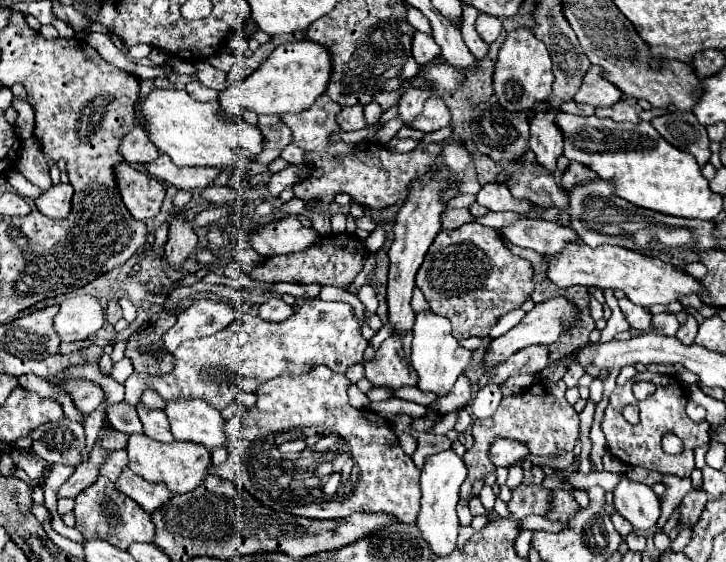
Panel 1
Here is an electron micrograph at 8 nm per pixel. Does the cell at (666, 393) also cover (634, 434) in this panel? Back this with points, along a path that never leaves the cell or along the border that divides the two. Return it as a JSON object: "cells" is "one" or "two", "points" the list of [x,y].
{"cells":"one","points":[[639,431]]}

